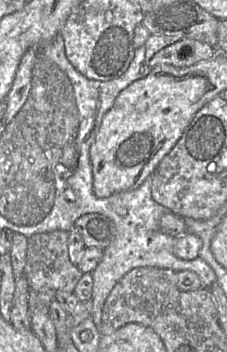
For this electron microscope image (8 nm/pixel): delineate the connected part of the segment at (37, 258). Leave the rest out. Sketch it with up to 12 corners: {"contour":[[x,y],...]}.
{"contour":[[67,231],[27,239],[24,277],[31,311],[49,314],[56,292],[82,274]]}

